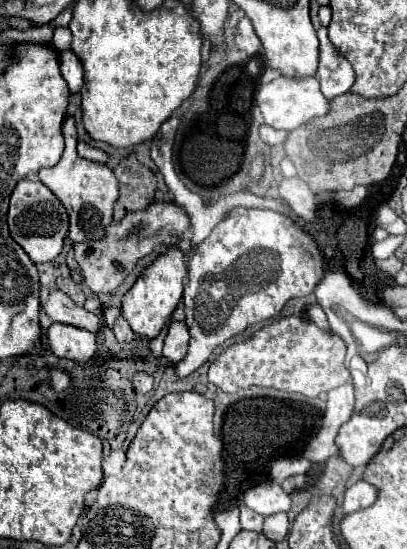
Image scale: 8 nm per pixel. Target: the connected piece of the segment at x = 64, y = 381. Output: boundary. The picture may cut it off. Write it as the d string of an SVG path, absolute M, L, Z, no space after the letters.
M51 369L51 387L55 389L55 391L63 391L63 389L67 389L71 385L71 377L65 373L65 371L61 371L61 369Z

